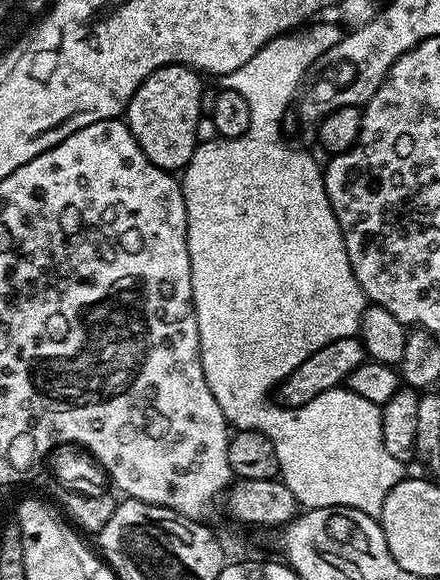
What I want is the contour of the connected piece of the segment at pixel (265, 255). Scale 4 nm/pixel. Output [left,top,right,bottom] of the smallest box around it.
[182,23,406,517]

